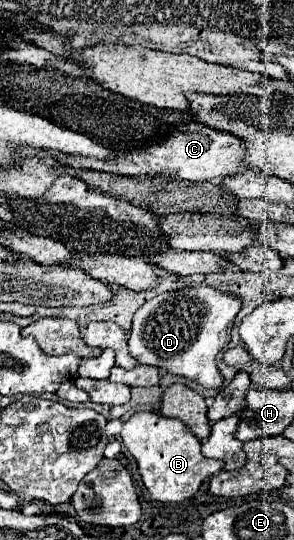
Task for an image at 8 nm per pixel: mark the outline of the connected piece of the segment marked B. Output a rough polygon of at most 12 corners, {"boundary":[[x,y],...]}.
{"boundary":[[134,413],[122,441],[158,503],[224,469],[182,421]]}

